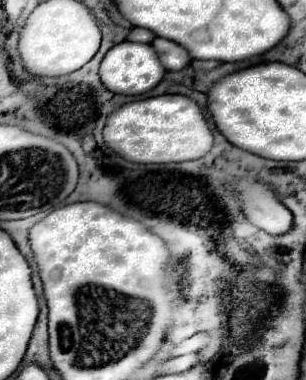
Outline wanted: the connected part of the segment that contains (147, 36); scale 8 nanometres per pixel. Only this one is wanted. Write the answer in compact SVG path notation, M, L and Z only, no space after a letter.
M134 27L134 29L130 31L130 35L128 35L128 39L130 39L130 41L138 41L138 43L152 43L152 41L154 41L154 37L156 37L156 35L154 35L152 31L136 29L136 27Z

